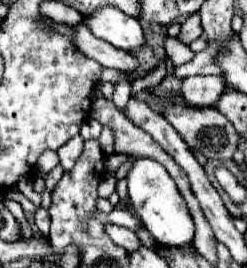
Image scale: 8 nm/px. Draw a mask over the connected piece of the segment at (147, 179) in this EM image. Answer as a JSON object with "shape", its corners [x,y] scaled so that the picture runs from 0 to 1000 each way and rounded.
{"shape":[[[551,590],[534,634],[518,642],[518,724],[526,746],[575,813],[591,858],[664,918],[745,918],[777,910],[785,896],[785,821],[761,791],[753,746],[737,739],[729,709],[713,701],[713,679],[688,664],[672,627],[623,597],[599,590]]]}

